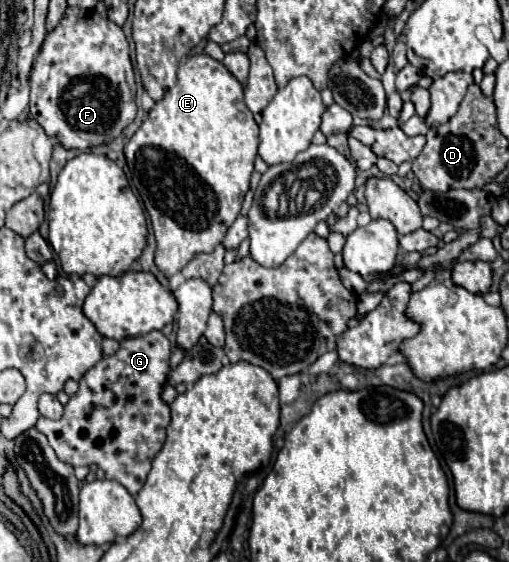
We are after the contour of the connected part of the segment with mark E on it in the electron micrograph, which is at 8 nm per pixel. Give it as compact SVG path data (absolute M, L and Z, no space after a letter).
M190 55L178 69L178 81L152 107L146 121L126 143L124 153L132 183L152 219L156 235L156 265L166 275L178 273L196 253L210 253L220 245L228 227L236 221L242 197L248 191L258 149L258 125L244 103L238 79L210 55Z

